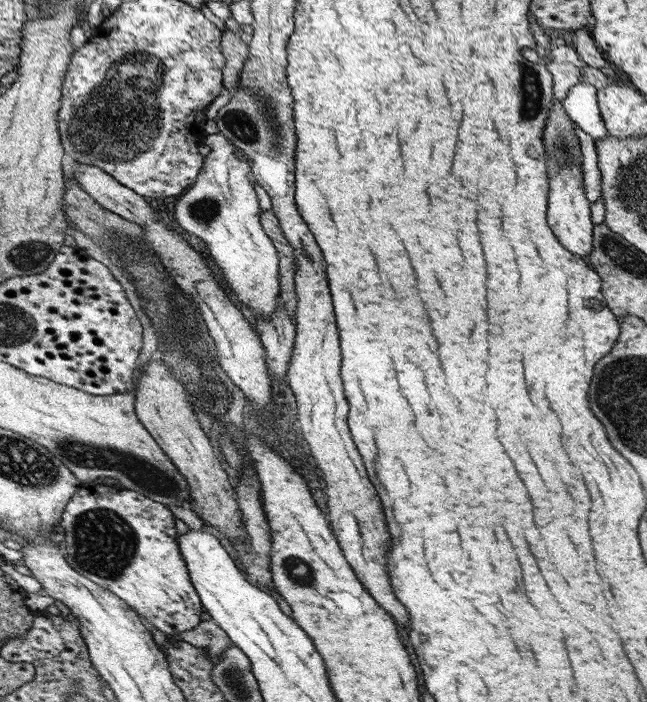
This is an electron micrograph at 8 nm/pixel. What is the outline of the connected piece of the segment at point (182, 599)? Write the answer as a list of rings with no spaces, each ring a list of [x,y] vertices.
[[[88,481],[79,486],[62,509],[58,530],[64,538],[67,564],[77,574],[119,597],[141,620],[145,618],[153,630],[163,632],[166,637],[175,637],[199,624],[204,615],[202,605],[175,543],[175,517],[165,506],[126,488]]]

